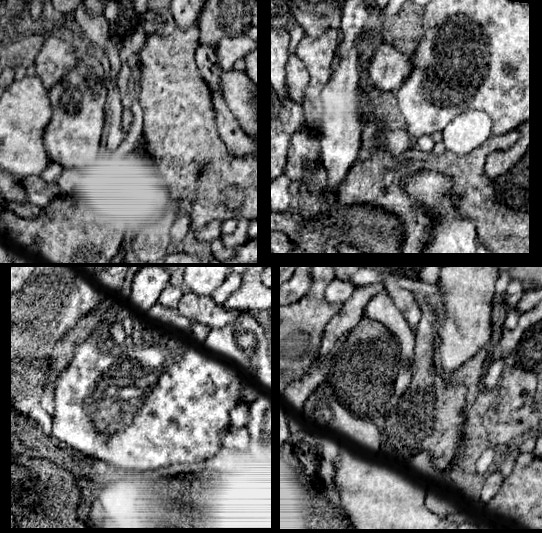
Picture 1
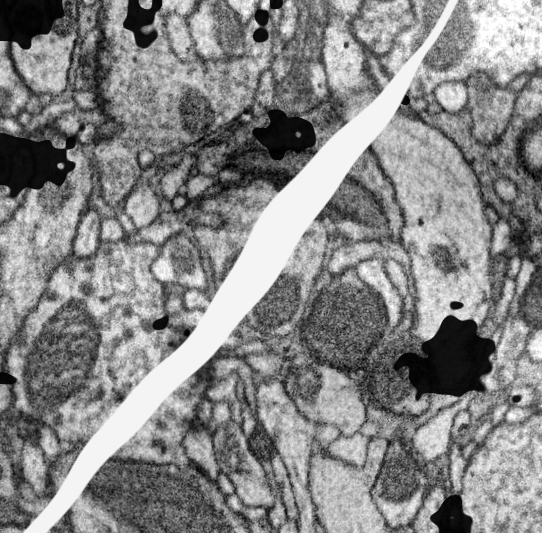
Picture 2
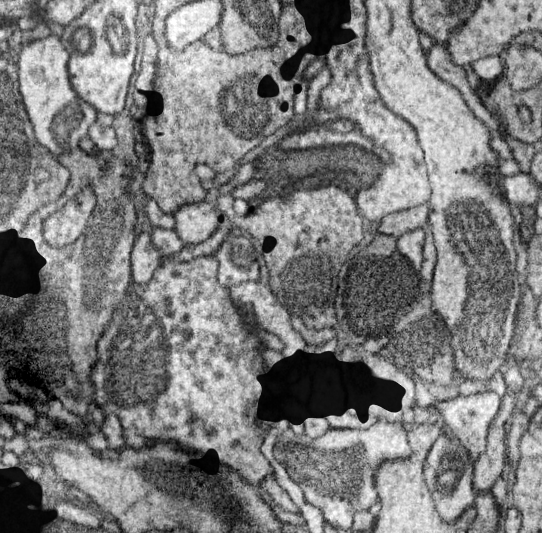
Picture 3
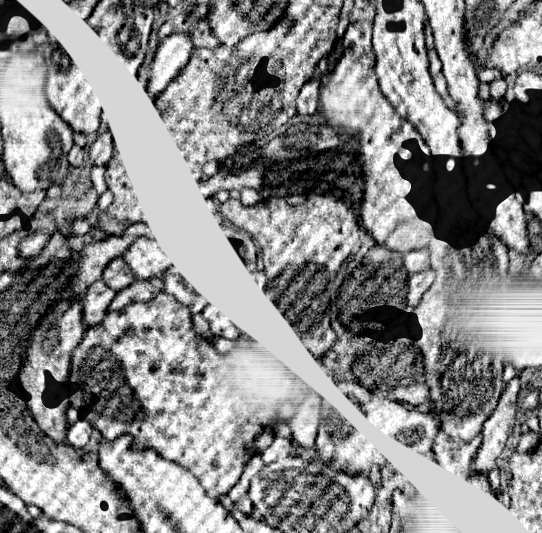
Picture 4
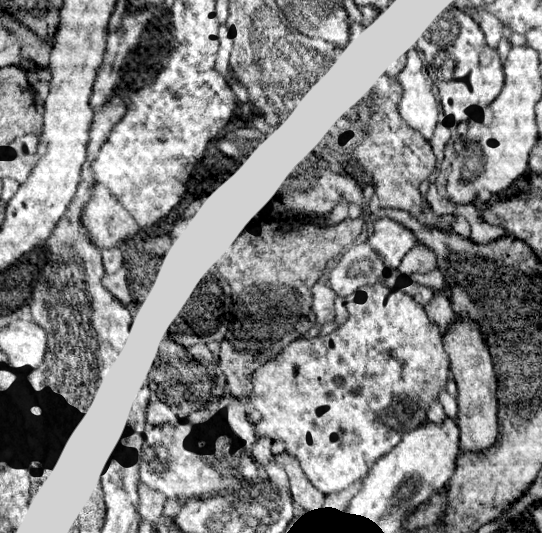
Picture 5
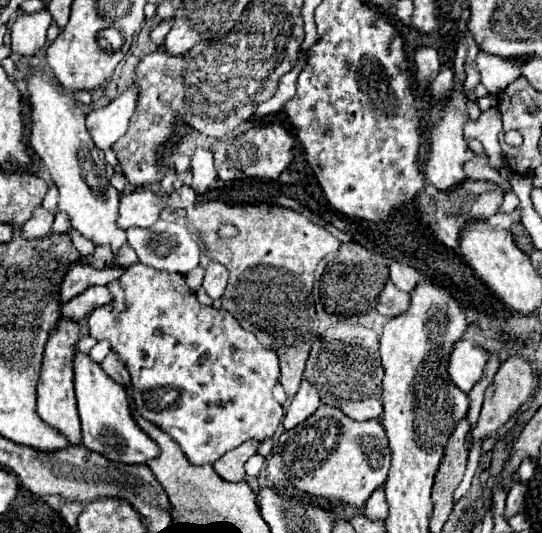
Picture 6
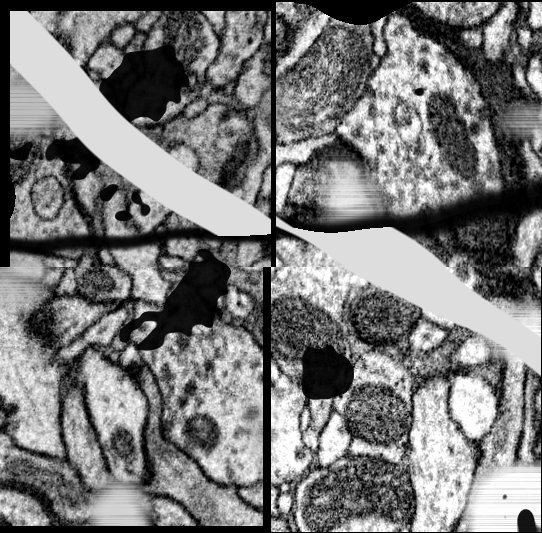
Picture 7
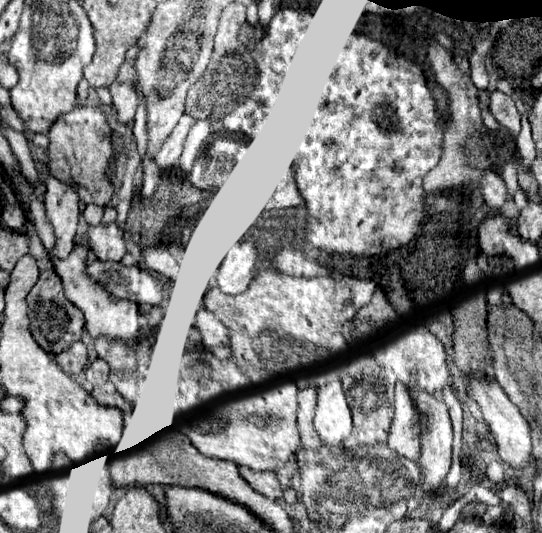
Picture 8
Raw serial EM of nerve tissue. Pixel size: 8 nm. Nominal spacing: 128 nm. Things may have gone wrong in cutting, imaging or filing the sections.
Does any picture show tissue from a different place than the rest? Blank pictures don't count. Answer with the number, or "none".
none

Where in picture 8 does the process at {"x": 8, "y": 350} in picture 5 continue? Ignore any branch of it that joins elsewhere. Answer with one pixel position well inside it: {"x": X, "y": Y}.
{"x": 418, "y": 354}

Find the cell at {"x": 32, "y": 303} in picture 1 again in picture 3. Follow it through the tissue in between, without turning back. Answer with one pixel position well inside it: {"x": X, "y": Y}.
{"x": 55, "y": 342}

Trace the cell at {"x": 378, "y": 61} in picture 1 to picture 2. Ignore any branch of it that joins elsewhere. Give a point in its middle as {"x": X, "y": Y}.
{"x": 381, "y": 21}

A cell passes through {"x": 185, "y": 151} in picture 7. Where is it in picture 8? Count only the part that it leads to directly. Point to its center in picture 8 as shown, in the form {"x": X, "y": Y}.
{"x": 62, "y": 202}

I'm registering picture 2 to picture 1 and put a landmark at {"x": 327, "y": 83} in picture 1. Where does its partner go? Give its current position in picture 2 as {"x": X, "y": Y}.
{"x": 300, "y": 34}

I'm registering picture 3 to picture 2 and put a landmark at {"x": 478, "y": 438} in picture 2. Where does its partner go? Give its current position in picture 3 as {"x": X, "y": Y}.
{"x": 524, "y": 404}

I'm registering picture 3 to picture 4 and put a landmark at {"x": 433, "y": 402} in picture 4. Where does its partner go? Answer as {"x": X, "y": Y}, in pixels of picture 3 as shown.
{"x": 446, "y": 381}

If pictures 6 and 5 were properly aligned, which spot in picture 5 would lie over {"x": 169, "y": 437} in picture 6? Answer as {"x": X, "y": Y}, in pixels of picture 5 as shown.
{"x": 368, "y": 461}

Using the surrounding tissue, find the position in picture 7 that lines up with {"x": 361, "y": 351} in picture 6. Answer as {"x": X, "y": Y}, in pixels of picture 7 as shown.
{"x": 393, "y": 390}

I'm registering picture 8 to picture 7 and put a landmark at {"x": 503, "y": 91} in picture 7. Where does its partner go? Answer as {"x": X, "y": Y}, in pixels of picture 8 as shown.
{"x": 441, "y": 84}

